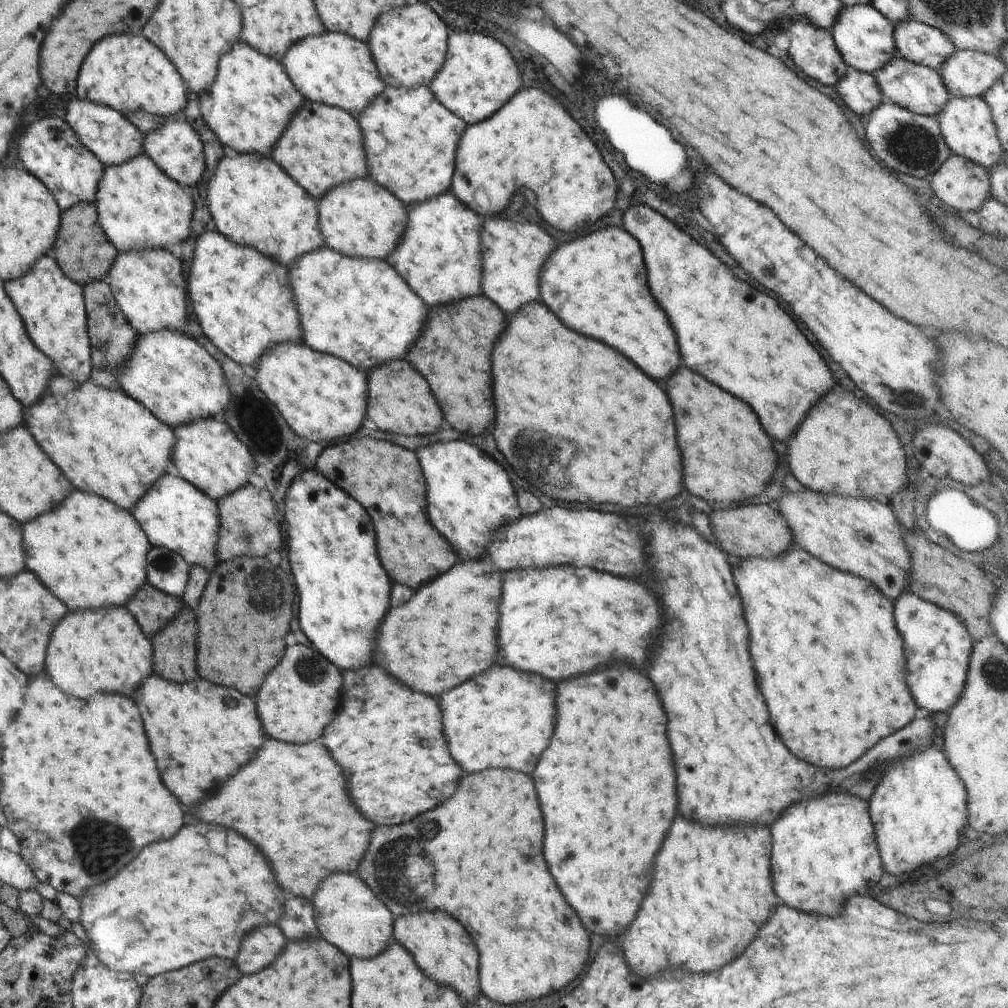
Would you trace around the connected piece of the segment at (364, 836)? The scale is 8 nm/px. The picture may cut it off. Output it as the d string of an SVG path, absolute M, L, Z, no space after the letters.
M268 737L250 764L218 786L190 814L244 834L244 838L266 854L278 882L290 888L290 896L312 900L326 877L334 873L356 873L376 828L352 804L347 784L342 768L332 762L320 742L300 746Z

